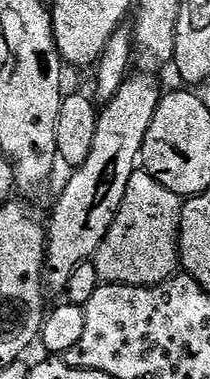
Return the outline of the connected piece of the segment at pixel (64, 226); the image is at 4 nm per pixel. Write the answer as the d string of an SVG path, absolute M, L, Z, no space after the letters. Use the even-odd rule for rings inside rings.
M136 75L126 79L115 98L104 104L97 117L91 153L87 161L70 174L73 176L66 181L58 197L53 216L47 219L45 282L50 292L64 292L67 281L71 281L71 273L96 256L103 237L107 237L117 211L123 205L127 181L131 181L139 169L143 141L147 129L151 129L151 117L155 117L163 88L149 75Z

